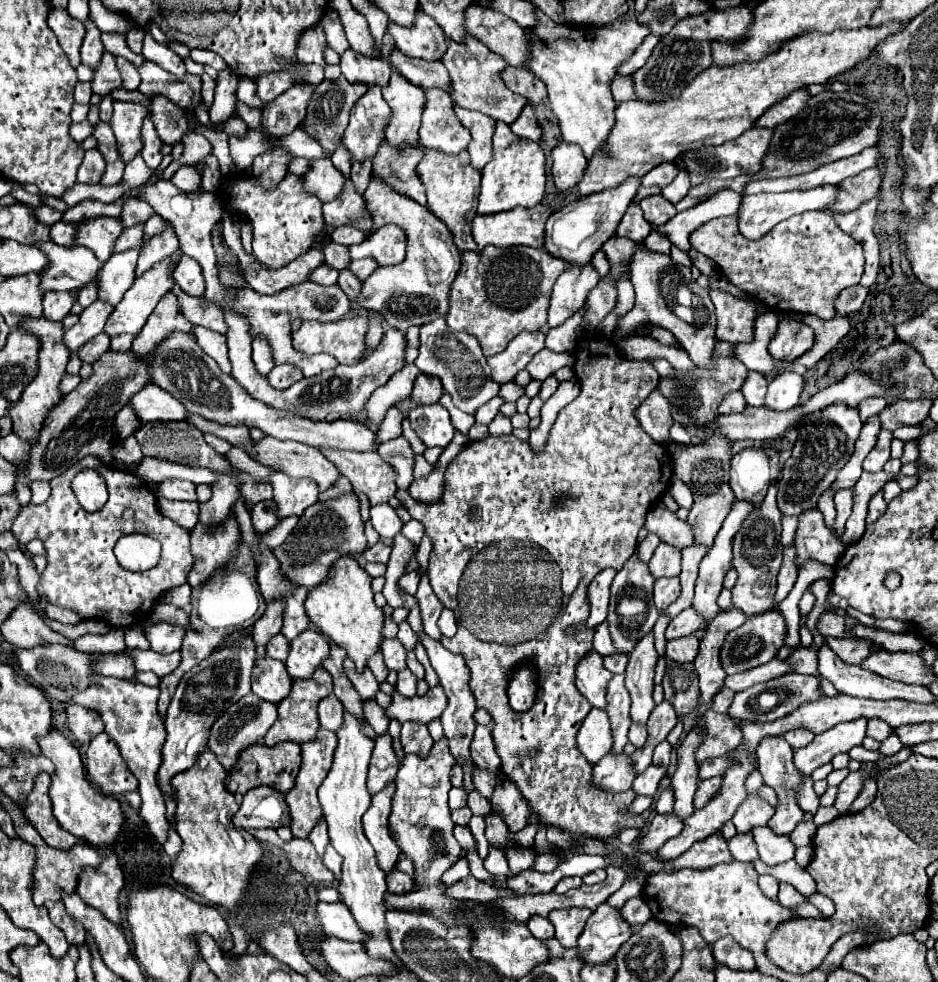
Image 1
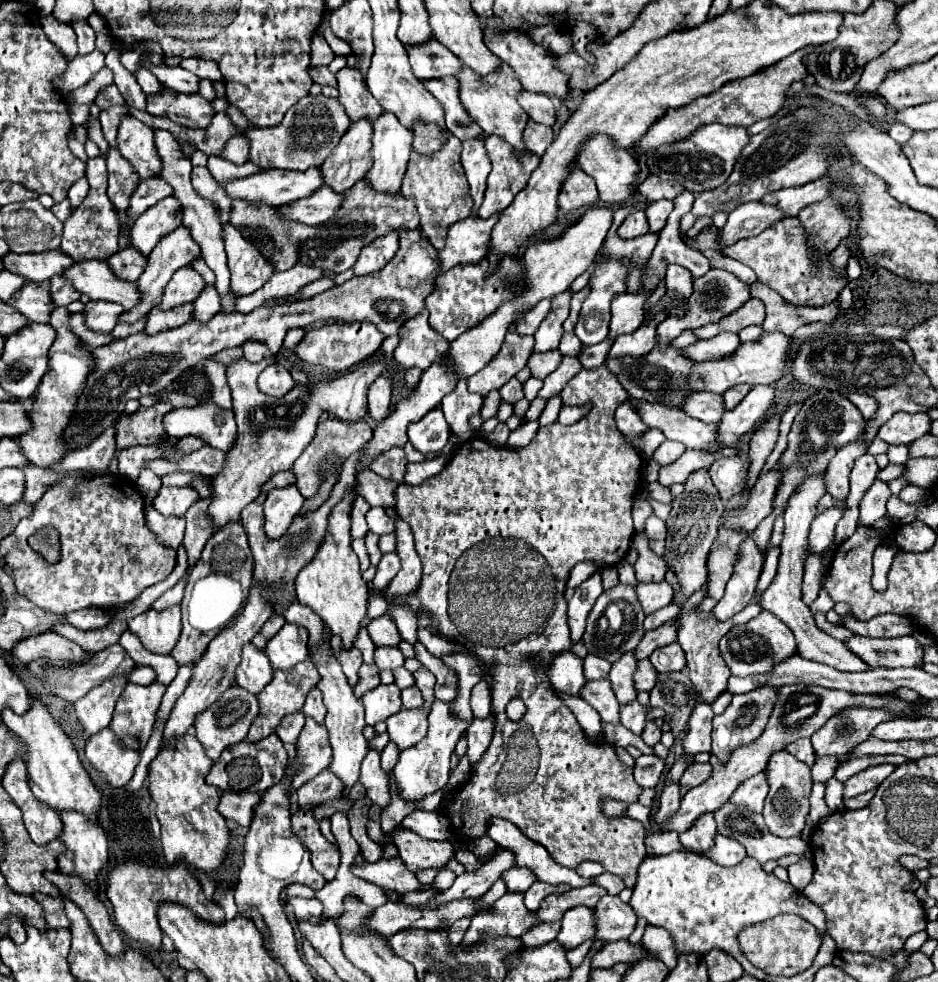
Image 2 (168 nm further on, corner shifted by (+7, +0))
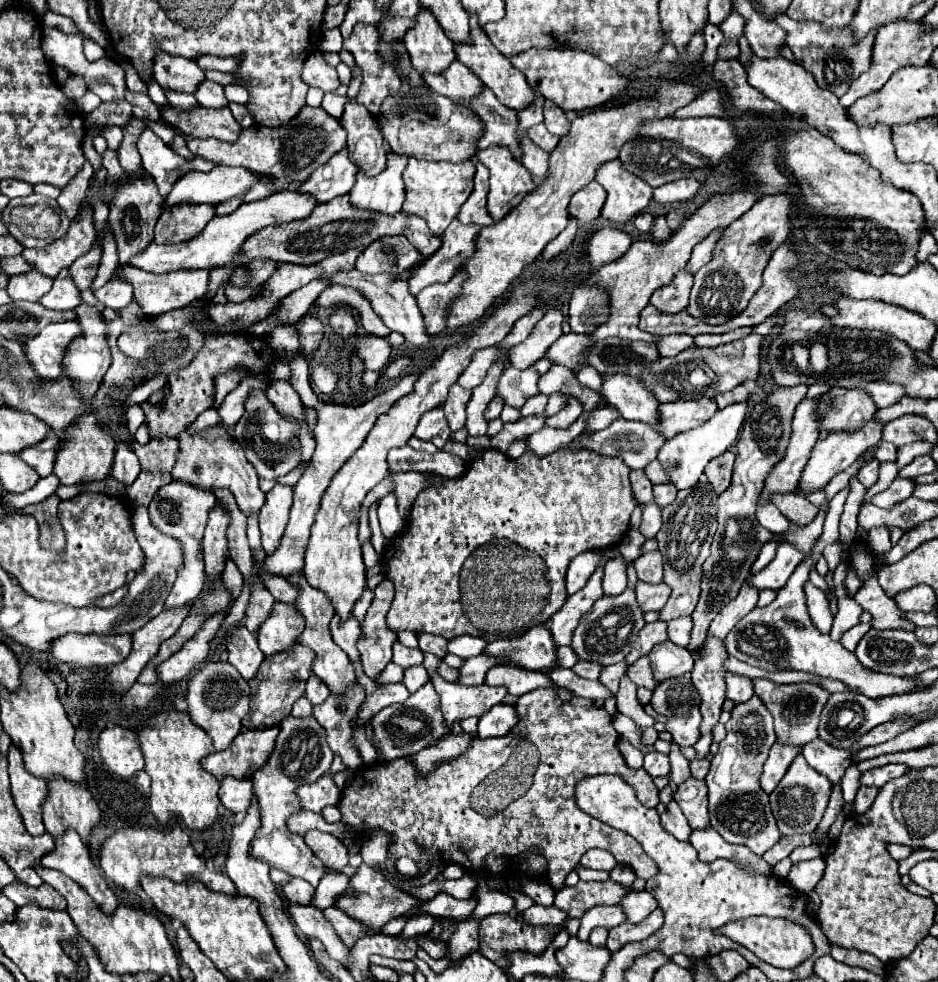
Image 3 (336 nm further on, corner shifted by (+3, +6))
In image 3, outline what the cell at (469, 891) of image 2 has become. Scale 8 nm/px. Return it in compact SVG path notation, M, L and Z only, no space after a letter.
M362 864L356 874L352 876L350 880L350 886L348 886L348 892L336 902L338 908L342 908L344 912L348 912L352 918L364 922L368 928L372 930L378 930L382 928L388 920L392 918L398 918L398 916L404 916L408 914L412 908L418 908L422 906L424 900L400 890L398 886L394 886L390 880L386 880L384 872L378 870L378 868L372 868L368 864Z

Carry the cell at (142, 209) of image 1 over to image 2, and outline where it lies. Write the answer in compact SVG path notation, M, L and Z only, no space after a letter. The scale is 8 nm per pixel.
M90 158L86 162L86 178L90 182L90 192L84 198L84 202L72 212L72 216L64 222L64 236L62 236L62 250L74 260L74 262L82 262L82 260L106 260L112 254L118 252L118 246L114 246L118 242L118 218L116 218L116 210L112 206L112 202L107 196L107 166L104 158Z

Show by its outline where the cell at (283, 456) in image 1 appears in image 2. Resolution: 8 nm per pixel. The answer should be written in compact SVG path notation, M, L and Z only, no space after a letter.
M204 402L198 408L176 408L164 416L164 428L170 438L184 438L188 434L200 436L212 448L230 450L236 440L236 422L232 410L220 408L214 402Z

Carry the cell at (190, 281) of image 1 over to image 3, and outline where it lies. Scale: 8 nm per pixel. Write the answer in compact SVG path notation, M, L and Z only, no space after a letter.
M122 264L114 270L112 280L124 280L126 284L130 284L134 288L136 302L150 316L164 314L164 312L170 312L176 308L184 308L190 302L208 294L208 270L176 270L176 272L168 272L168 274L152 274L152 272L134 268L130 264Z

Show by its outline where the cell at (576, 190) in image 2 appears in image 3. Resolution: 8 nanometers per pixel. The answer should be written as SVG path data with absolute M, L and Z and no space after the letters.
M592 180L592 184L586 184L572 196L572 200L568 204L568 212L572 218L590 222L600 216L604 200L606 200L604 188L596 180Z

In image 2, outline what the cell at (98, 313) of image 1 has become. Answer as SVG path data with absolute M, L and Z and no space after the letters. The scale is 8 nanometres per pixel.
M90 300L86 304L88 328L94 332L112 332L112 328L118 324L118 318L122 312L124 312L124 308L116 302L94 302L94 300Z

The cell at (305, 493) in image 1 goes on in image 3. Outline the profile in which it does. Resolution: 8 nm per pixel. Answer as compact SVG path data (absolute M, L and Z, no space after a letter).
M276 484L266 494L266 504L258 516L262 532L262 548L266 554L272 554L280 544L280 538L288 522L288 512L292 506L292 492L294 492L292 486Z

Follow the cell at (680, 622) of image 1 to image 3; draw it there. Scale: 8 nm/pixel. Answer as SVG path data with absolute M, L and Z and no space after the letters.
M658 620L658 622L646 624L646 626L640 630L640 634L638 634L636 642L632 644L632 650L630 650L630 654L626 656L626 662L628 662L628 664L636 662L638 658L646 656L646 654L648 654L648 652L650 652L650 650L656 646L656 644L666 642L666 640L668 640L666 622Z

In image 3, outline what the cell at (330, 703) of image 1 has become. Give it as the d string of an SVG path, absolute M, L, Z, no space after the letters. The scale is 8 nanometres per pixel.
M312 674L310 680L308 680L308 686L306 686L306 698L308 698L312 704L322 704L328 696L330 696L330 692L328 692L326 684Z

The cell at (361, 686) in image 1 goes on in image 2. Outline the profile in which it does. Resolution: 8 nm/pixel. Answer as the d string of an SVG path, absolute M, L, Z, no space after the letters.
M332 636L330 638L330 646L336 654L336 658L342 662L342 668L344 668L344 674L348 678L348 682L352 686L356 686L356 678L358 678L358 668L362 664L362 652L358 648L344 648L340 638L338 636Z

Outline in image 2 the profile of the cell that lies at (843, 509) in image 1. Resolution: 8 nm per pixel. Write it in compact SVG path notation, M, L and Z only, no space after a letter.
M836 506L814 518L808 534L808 546L806 546L808 554L822 554L828 546L832 546L834 528L840 518L842 518L842 510Z

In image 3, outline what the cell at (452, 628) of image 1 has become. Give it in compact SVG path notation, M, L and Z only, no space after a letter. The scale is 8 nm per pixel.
M390 472L388 476L394 482L392 494L398 500L398 512L402 516L402 520L406 522L410 516L412 502L418 496L418 492L424 488L424 482L428 480L428 476L420 474L420 472Z

